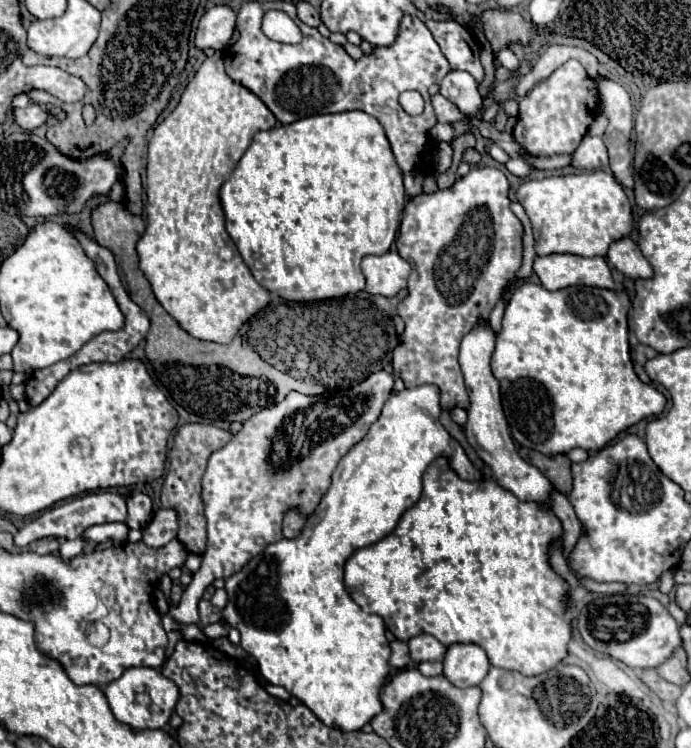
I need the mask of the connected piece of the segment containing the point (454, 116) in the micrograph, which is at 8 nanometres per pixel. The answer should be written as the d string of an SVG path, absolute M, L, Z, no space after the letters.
M442 95L432 97L432 107L434 107L434 113L440 123L458 123L458 121L466 119L466 115L454 103L444 99Z

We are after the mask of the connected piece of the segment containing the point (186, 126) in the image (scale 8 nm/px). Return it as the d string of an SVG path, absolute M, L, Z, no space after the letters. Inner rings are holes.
M222 53L208 57L192 81L186 85L176 109L156 125L148 143L148 167L146 167L146 233L138 241L140 269L150 281L152 291L160 305L186 329L192 337L214 343L230 343L240 327L262 307L268 305L270 293L252 277L250 269L242 261L236 245L224 227L224 211L220 205L220 187L232 175L236 163L246 153L252 137L258 131L272 129L276 125L272 111L244 85L232 81L224 71ZM230 247L234 257L230 261L220 259L220 249Z

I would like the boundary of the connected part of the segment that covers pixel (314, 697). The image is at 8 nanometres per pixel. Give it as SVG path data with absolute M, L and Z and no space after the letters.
M420 385L390 393L378 421L368 429L366 437L340 459L328 493L308 517L302 533L294 539L282 539L268 545L238 573L226 579L224 589L228 593L228 605L222 609L222 617L240 631L242 649L258 659L260 673L272 685L282 685L324 725L338 727L340 731L358 731L382 711L378 695L390 673L390 643L386 639L384 621L378 615L364 613L348 595L344 587L346 559L356 549L372 545L396 529L402 513L418 501L422 493L422 473L434 457L446 453L452 463L458 463L458 475L466 481L482 477L482 471L470 463L460 443L438 423L438 417L440 389L436 385Z

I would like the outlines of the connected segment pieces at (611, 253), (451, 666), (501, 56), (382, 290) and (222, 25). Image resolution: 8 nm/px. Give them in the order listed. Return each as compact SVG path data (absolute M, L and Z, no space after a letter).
M622 237L618 241L614 241L608 249L608 261L622 271L624 275L638 279L638 277L650 277L652 269L650 263L646 261L646 257L642 255L642 251L638 249L638 245L630 239L630 237Z
M450 645L444 657L444 675L456 687L480 685L490 669L490 661L478 645Z
M509 48L499 51L497 54L497 60L500 61L500 64L508 70L513 70L520 65L520 61Z
M392 251L384 255L366 255L362 259L362 269L366 277L366 291L384 297L394 297L402 291L412 271L410 263Z
M216 5L208 9L198 21L194 45L198 49L212 47L214 51L222 51L228 47L234 27L236 27L236 13L228 5Z

